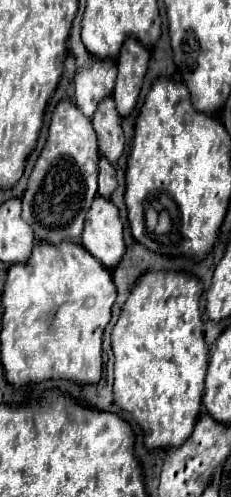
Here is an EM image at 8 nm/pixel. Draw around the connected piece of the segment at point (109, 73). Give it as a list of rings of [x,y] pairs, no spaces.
[[[93,59],[89,69],[81,69],[75,75],[75,105],[85,117],[93,117],[97,105],[113,93],[117,65],[111,59]]]

